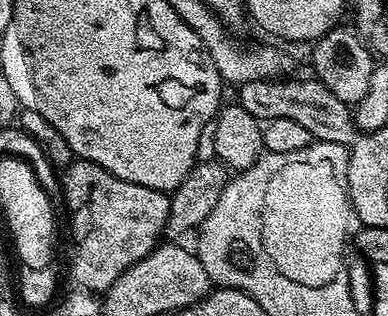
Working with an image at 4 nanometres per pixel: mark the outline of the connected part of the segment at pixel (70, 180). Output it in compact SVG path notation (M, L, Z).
M77 159L68 165L62 172L62 196L68 199L68 208L72 211L72 240L76 243L76 249L72 252L72 276L77 280L79 287L85 292L95 292L103 294L108 291L110 286L114 286L114 282L118 282L118 278L130 266L134 266L134 262L138 262L142 258L146 258L152 252L157 244L161 243L164 235L164 227L166 226L166 218L170 214L170 196L169 193L160 192L156 187L147 188L146 186L138 186L134 182L126 182L122 178L118 178L114 174L110 174L102 166L91 164L88 160Z

